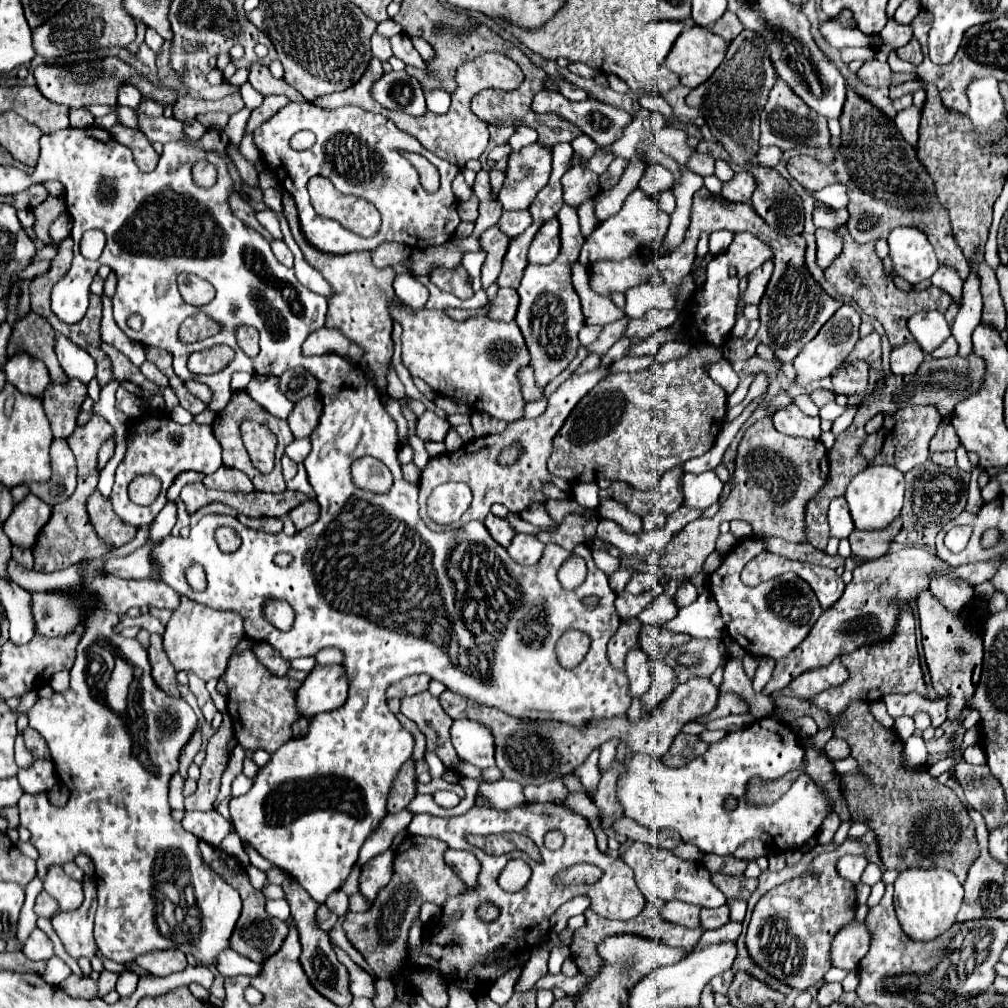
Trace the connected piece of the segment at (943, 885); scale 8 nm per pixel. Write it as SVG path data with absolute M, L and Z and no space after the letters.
M914 869L914 871L904 871L894 881L894 907L896 907L896 915L898 915L902 931L910 939L914 939L914 941L932 941L932 939L940 937L942 933L946 933L956 923L956 913L960 911L962 899L964 899L962 883L950 871L946 871L946 869L930 869L930 871Z

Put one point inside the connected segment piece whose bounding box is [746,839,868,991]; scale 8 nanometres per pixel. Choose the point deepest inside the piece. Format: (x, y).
(792, 928)

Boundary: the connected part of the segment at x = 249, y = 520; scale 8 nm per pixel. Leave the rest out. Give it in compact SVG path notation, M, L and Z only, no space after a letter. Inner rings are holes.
M238 515L238 521L242 521L246 527L250 529L258 529L264 533L280 533L282 531L282 519L278 517L246 517L246 515Z

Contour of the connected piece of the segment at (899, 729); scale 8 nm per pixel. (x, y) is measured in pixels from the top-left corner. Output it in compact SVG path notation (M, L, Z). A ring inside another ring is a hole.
M908 715L898 717L896 723L894 723L894 731L896 731L902 739L908 739L908 737L912 735L912 723L914 723L914 719L908 717Z

